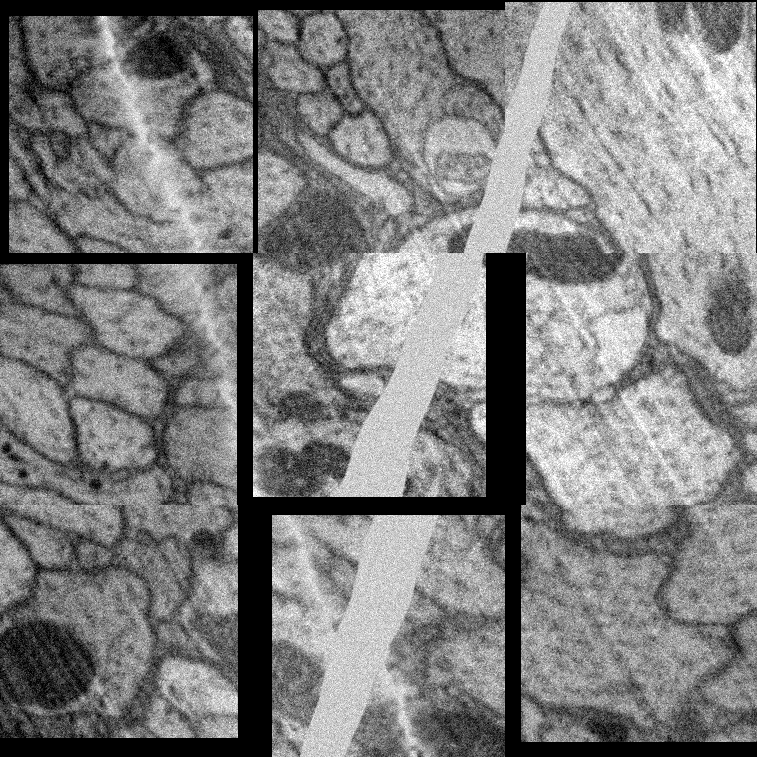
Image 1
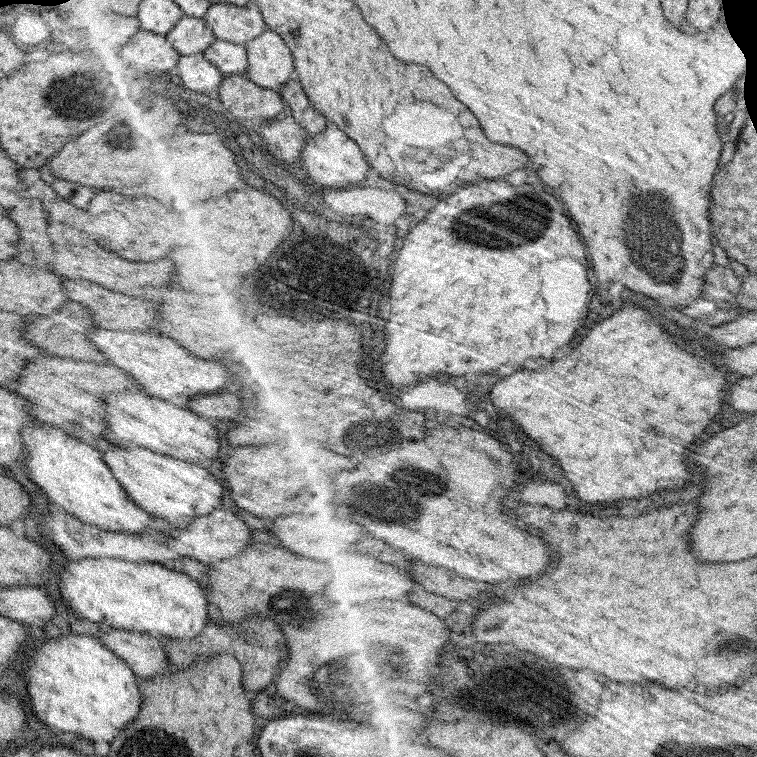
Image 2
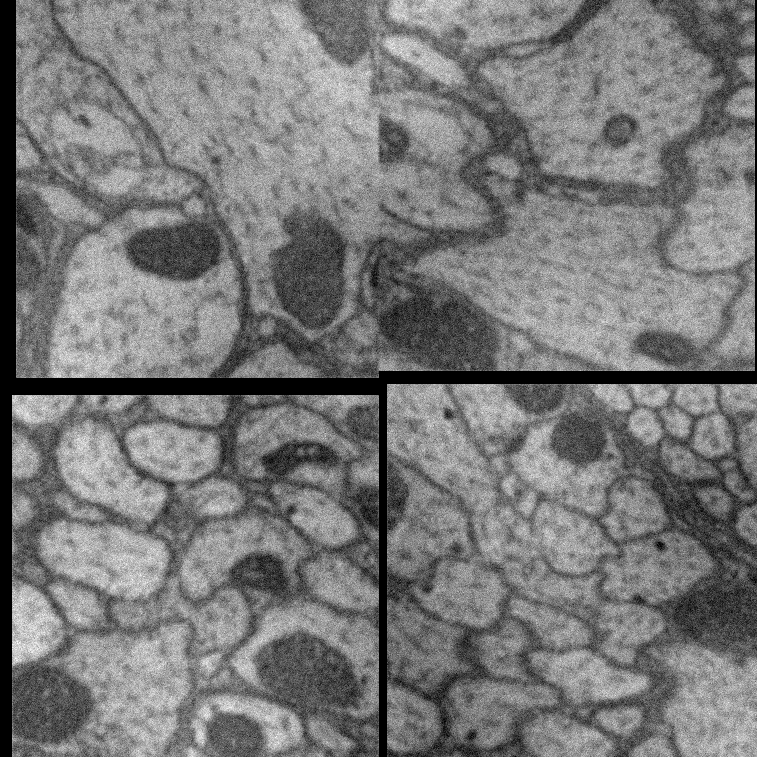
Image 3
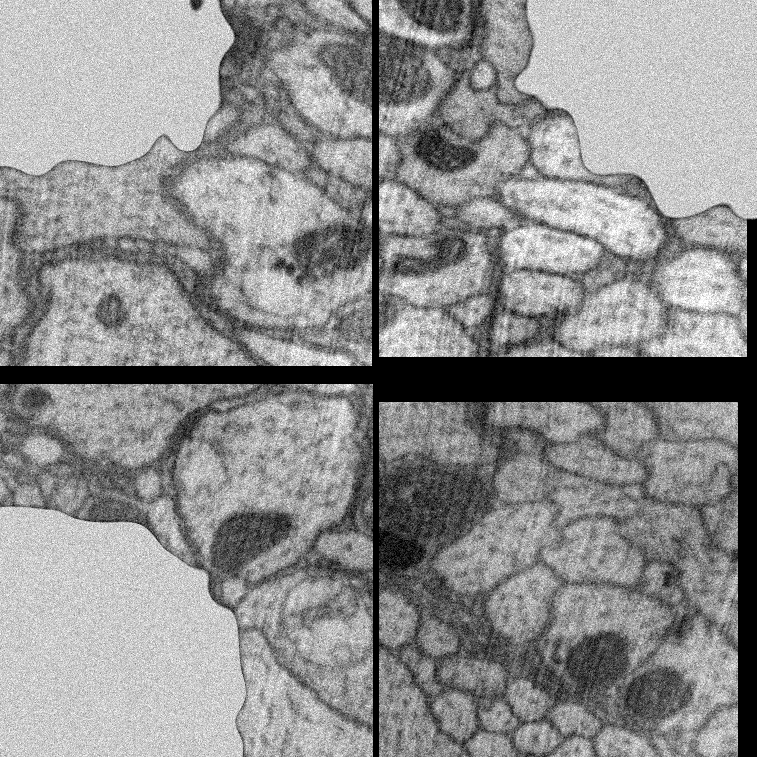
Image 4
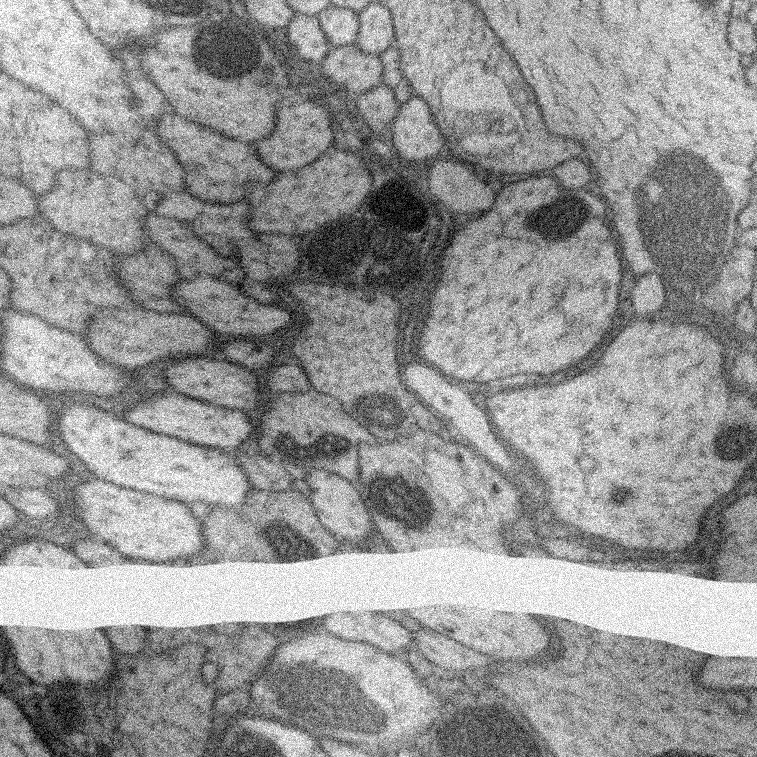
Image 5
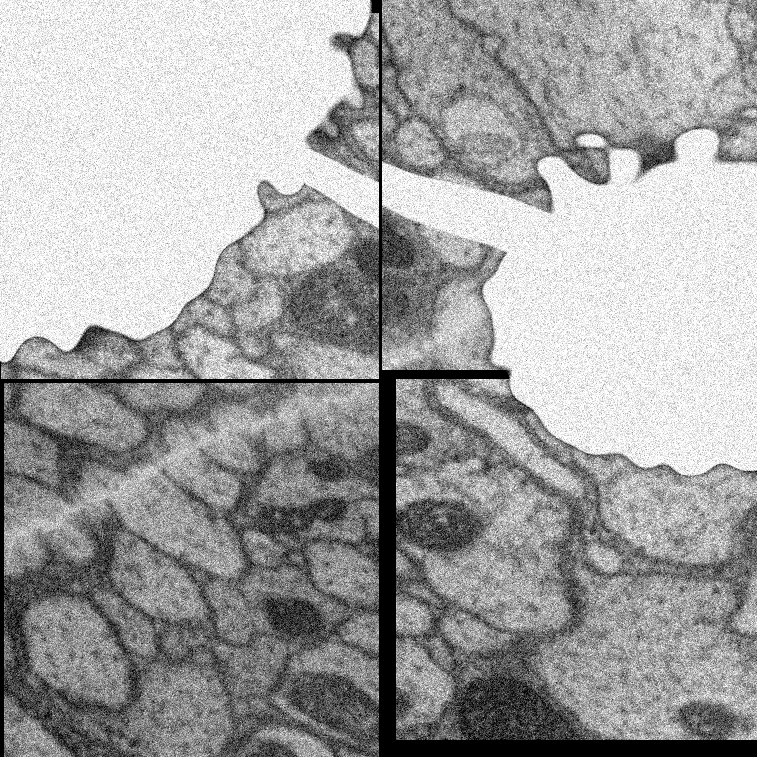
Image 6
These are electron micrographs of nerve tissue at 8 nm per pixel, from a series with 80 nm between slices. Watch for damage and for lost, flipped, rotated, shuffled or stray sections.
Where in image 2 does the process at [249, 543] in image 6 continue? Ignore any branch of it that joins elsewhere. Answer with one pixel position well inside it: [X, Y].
[216, 537]

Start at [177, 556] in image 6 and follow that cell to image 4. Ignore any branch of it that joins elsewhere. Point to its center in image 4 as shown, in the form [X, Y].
[628, 227]

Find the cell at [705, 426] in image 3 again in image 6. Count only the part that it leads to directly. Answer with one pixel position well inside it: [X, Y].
[364, 68]

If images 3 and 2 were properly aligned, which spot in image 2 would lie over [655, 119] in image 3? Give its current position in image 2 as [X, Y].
[684, 422]

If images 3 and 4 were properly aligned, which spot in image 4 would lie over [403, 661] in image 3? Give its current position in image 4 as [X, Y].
[734, 340]

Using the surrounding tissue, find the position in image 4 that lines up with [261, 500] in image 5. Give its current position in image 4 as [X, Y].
[468, 183]

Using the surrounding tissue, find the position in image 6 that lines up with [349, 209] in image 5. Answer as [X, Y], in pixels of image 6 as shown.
[323, 255]

